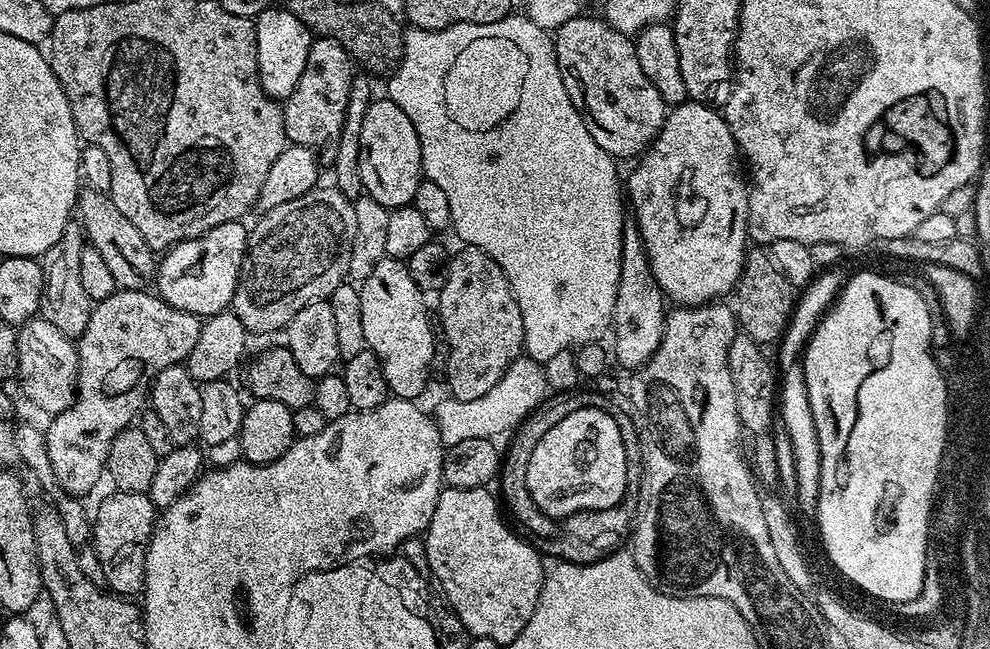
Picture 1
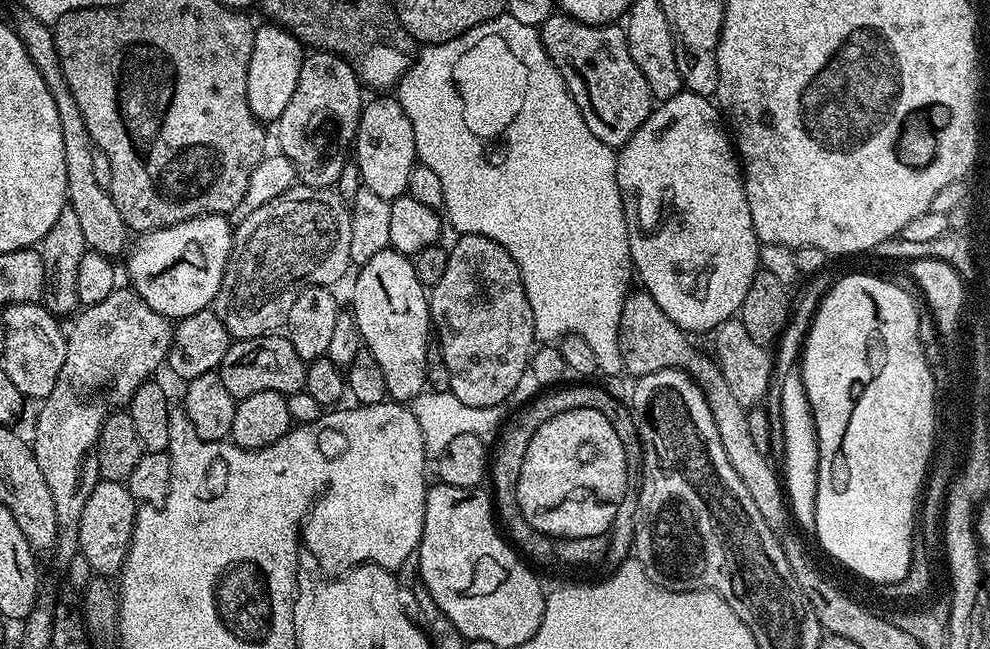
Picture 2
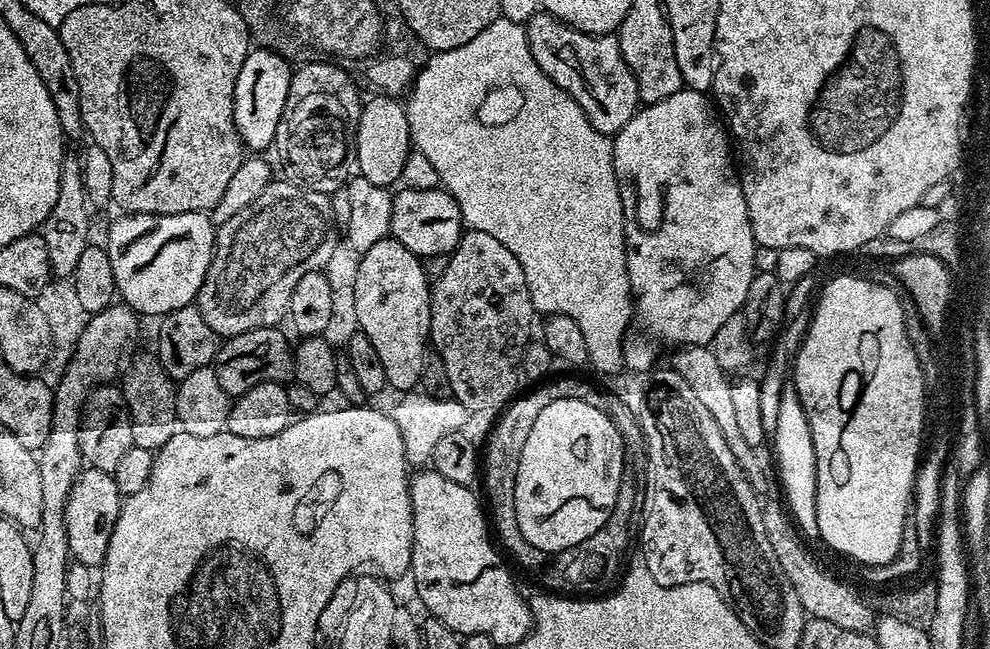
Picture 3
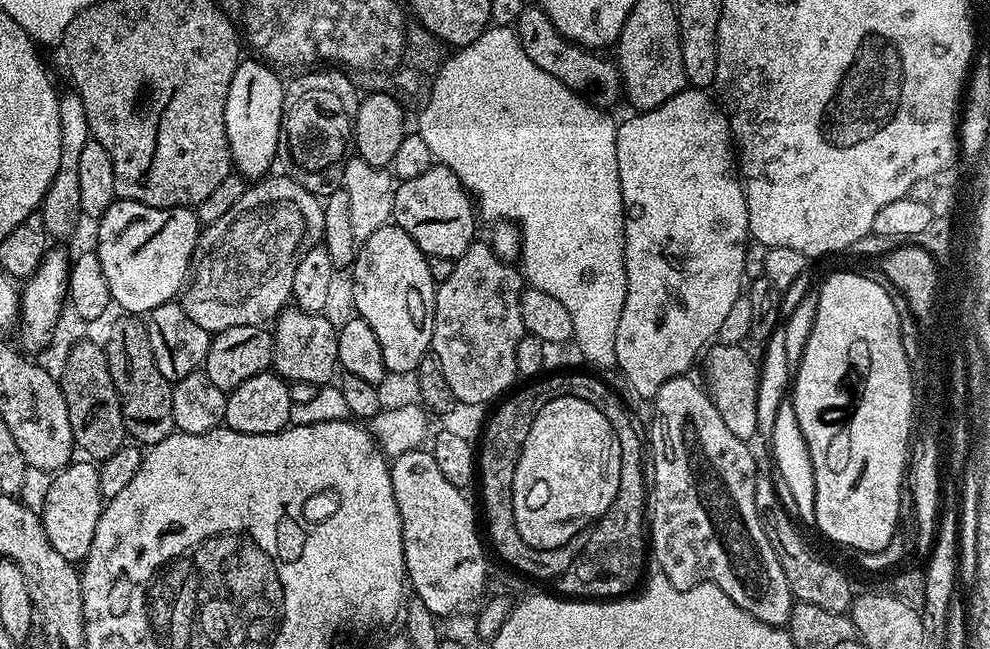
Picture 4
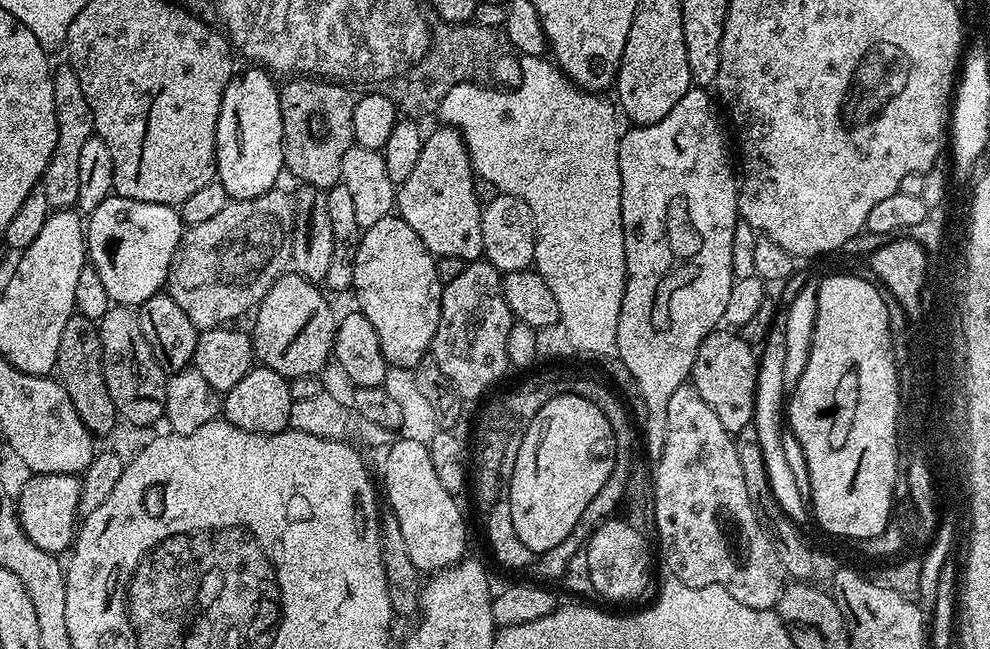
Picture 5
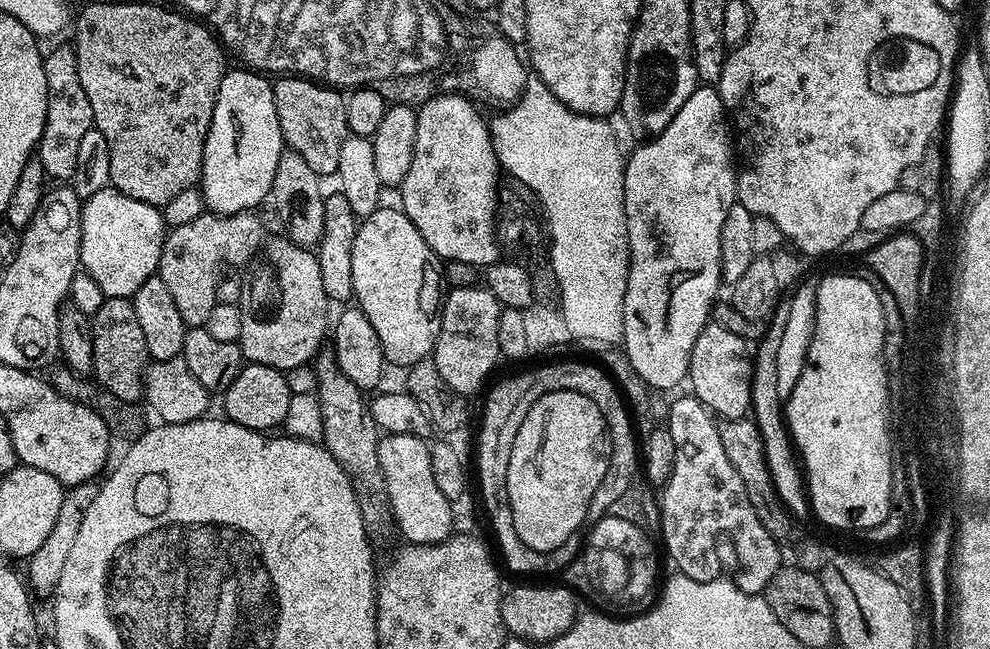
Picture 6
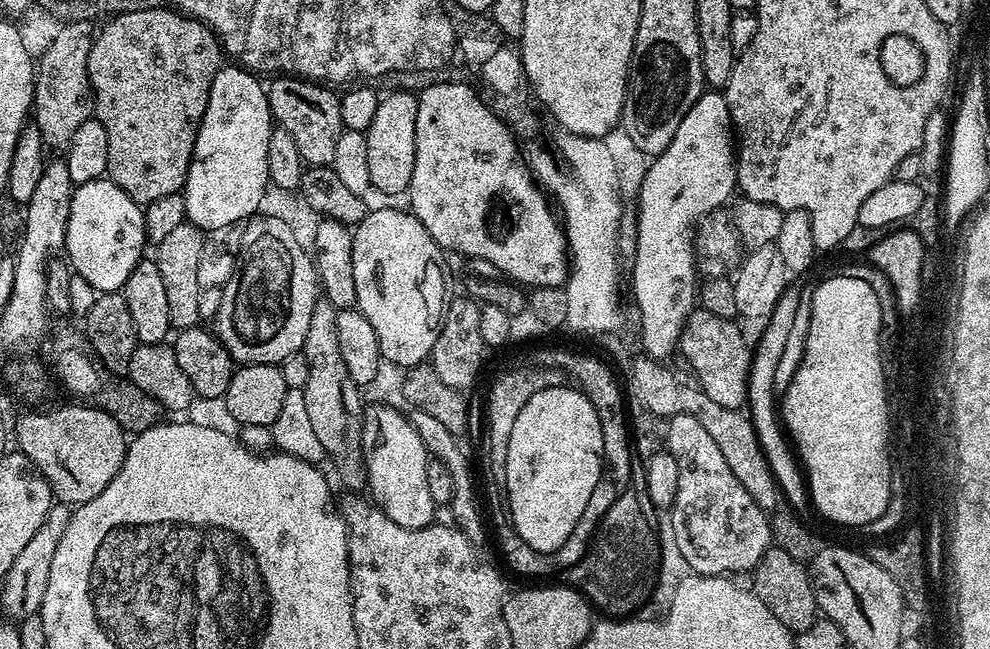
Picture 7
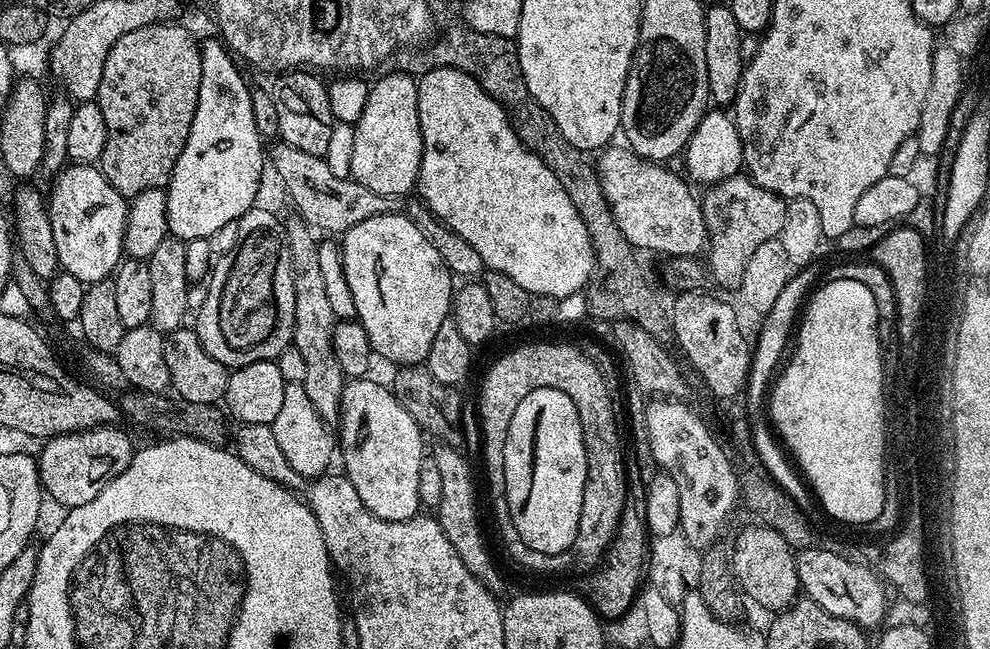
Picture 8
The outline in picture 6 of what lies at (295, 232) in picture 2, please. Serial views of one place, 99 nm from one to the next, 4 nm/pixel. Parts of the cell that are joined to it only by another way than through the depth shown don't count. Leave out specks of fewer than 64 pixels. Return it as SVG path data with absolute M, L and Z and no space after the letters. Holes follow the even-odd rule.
M252 210L235 212L232 216L205 214L194 218L194 222L186 222L186 226L171 229L165 235L158 275L170 289L174 306L178 306L178 314L182 314L188 328L209 323L207 320L216 304L216 287L220 284L220 267L233 264L243 269L251 265L257 253L265 247L264 224L256 215Z

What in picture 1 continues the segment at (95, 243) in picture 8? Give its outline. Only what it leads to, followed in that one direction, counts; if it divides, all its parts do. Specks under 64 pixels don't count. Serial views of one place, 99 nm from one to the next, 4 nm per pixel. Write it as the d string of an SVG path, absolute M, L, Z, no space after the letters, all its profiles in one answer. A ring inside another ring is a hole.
M238 220L226 222L222 226L214 226L214 230L198 238L184 240L167 249L159 257L154 281L160 299L201 318L225 311L234 298L244 256L248 252L249 229L244 226Z

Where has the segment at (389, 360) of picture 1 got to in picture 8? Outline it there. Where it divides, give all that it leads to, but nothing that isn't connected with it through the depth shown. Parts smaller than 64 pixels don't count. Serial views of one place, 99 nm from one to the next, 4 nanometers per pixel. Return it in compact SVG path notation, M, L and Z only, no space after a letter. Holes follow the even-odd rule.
M405 214L376 216L343 233L340 253L346 282L350 282L350 294L354 294L356 319L370 338L372 351L399 366L423 365L438 335L438 326L449 319L454 308L454 276L444 265L438 250L427 240L427 234Z

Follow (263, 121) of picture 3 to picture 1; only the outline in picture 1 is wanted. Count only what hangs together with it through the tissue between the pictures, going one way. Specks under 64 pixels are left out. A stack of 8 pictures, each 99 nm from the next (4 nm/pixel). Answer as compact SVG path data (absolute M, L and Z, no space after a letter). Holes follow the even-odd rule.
M287 6L267 8L261 16L255 17L256 41L258 42L258 78L262 82L262 90L277 102L288 99L288 95L298 86L298 78L302 78L302 70L306 66L306 58L310 54L314 35Z

